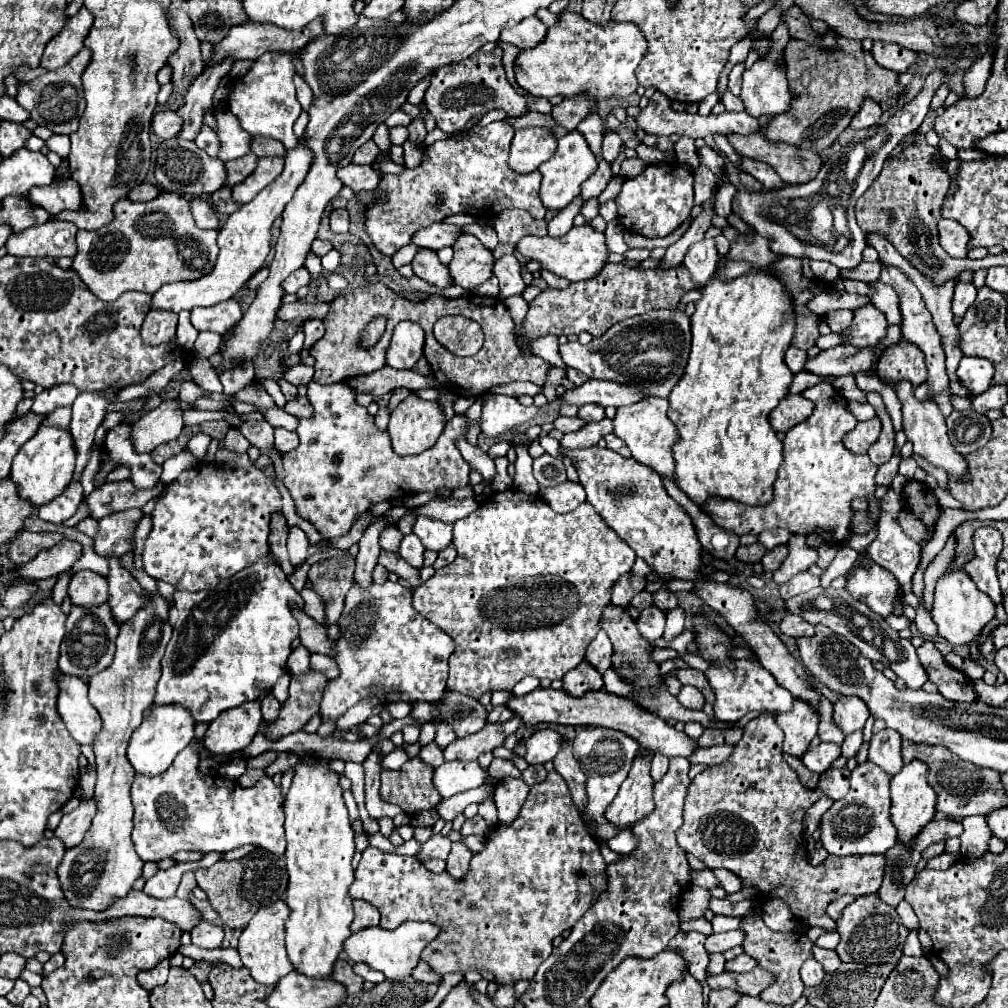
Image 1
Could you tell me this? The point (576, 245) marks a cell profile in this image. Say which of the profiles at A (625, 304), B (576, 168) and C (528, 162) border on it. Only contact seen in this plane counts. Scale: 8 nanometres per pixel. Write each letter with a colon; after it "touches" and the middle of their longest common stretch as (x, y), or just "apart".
A: touches (591, 277)
B: apart
C: apart

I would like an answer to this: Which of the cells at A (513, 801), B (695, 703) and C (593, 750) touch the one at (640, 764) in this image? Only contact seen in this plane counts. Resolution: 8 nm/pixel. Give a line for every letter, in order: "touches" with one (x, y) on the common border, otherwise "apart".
A: apart
B: apart
C: touches (616, 795)

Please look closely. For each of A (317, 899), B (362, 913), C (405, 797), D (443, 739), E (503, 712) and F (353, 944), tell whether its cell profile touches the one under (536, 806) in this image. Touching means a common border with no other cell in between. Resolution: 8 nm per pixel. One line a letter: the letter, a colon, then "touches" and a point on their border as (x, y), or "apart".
A: touches (350, 885)
B: touches (372, 905)
C: apart
D: apart
E: apart
F: touches (418, 920)

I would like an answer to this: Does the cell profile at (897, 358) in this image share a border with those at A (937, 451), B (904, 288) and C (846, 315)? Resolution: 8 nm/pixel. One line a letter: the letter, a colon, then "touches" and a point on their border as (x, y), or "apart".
A: touches (907, 380)
B: touches (921, 352)
C: apart

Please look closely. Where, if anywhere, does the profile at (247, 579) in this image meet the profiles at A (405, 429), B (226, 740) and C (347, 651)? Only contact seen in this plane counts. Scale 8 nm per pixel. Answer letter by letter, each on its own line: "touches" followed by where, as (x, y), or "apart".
A: apart
B: touches (231, 709)
C: apart

